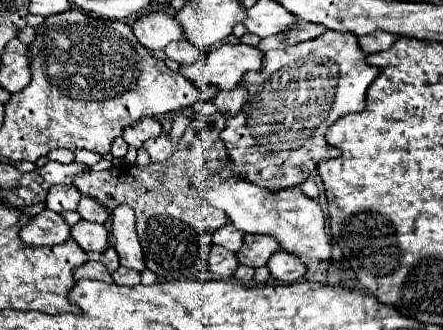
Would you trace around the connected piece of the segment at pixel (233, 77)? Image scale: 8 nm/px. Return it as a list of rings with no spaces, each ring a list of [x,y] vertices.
[[[221,45],[209,53],[201,63],[185,65],[179,71],[193,81],[197,87],[219,87],[235,89],[243,83],[249,71],[259,71],[263,61],[263,51],[251,45]]]

